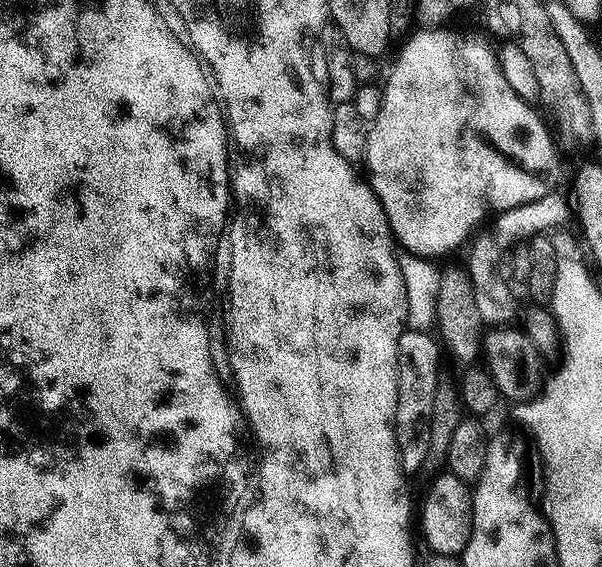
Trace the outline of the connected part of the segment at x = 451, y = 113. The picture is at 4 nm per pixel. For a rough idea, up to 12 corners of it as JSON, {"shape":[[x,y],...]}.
{"shape":[[416,30],[366,131],[393,240],[439,259],[562,169],[495,46]]}

